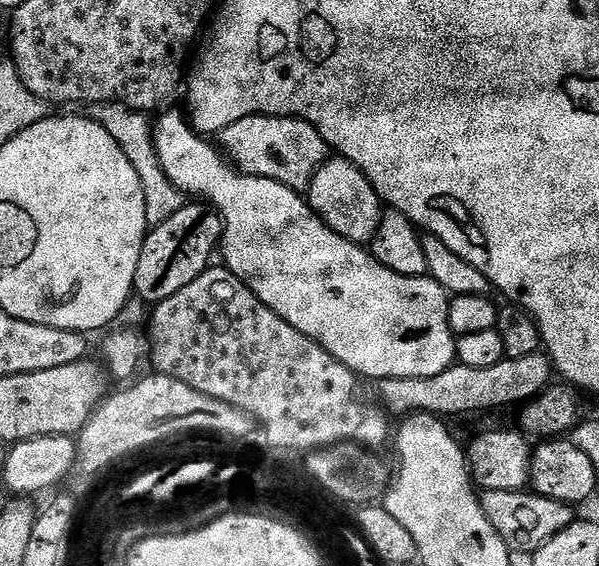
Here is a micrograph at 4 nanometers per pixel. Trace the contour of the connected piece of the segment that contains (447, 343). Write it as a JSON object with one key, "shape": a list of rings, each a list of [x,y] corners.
{"shape":[[[169,111],[162,113],[167,113],[167,115],[159,114],[157,116],[157,118],[159,117],[158,123],[156,119],[156,126],[154,127],[154,144],[156,145],[156,153],[160,157],[160,165],[164,169],[164,173],[168,173],[168,179],[172,181],[172,185],[176,185],[187,196],[197,197],[199,200],[211,204],[214,210],[222,216],[223,229],[220,255],[226,258],[223,259],[225,266],[229,267],[230,272],[236,277],[240,277],[240,281],[244,281],[249,285],[252,293],[256,293],[256,297],[260,297],[260,301],[264,301],[264,305],[268,305],[268,309],[272,309],[280,317],[284,317],[284,321],[288,321],[288,325],[300,329],[300,333],[315,339],[321,347],[328,349],[328,353],[332,353],[341,363],[348,365],[348,369],[352,369],[355,375],[365,377],[367,380],[370,378],[371,381],[391,379],[392,377],[420,377],[424,374],[422,351],[442,351],[445,347],[453,348],[455,346],[456,336],[451,331],[450,322],[448,321],[451,296],[435,279],[426,275],[392,273],[392,269],[380,265],[380,261],[376,261],[365,246],[348,241],[344,237],[340,237],[340,233],[333,231],[319,215],[314,213],[309,202],[299,192],[292,190],[292,188],[280,181],[242,174],[215,144],[215,148],[210,144],[213,142],[209,138],[199,135],[194,130],[185,114],[177,115],[176,112]]]}

